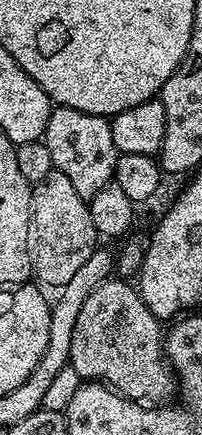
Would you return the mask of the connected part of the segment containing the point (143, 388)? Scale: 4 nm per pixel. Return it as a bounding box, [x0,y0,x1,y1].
[68,280,178,403]

